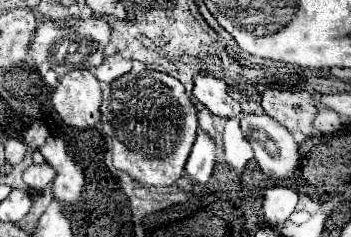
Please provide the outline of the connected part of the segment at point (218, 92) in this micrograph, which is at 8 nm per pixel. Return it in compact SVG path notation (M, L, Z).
M197 76L195 78L195 86L193 86L193 96L207 106L213 114L225 116L223 104L235 104L231 102L231 96L227 94L227 84L211 78L211 76Z

